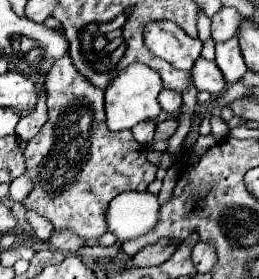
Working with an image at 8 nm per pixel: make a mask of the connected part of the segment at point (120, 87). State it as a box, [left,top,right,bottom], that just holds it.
[106,64,162,130]

